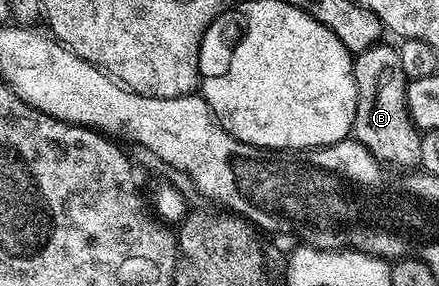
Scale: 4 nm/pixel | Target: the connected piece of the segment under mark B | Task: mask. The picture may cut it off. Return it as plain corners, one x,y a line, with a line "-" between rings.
373,43
354,55
356,116
352,135
378,160
378,163
416,169
420,167
422,160
422,135
412,124
407,112
405,104
407,77
401,66
398,47
394,43
392,45
385,43

